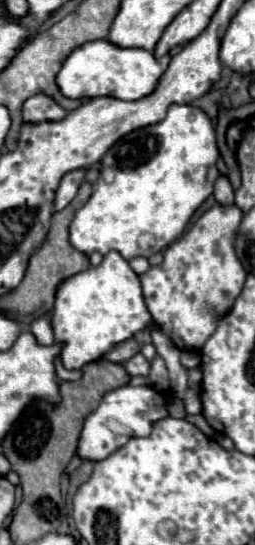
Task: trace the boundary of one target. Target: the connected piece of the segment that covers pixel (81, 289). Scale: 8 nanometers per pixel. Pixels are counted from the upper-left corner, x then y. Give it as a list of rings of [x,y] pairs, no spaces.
[[[109,252],[103,256],[103,262],[95,268],[83,270],[57,286],[55,306],[51,312],[51,328],[55,336],[55,344],[61,344],[61,360],[67,370],[81,370],[85,364],[99,360],[109,348],[131,338],[135,332],[147,328],[151,324],[151,314],[143,302],[139,276],[131,270],[129,262],[119,256],[119,252]]]

